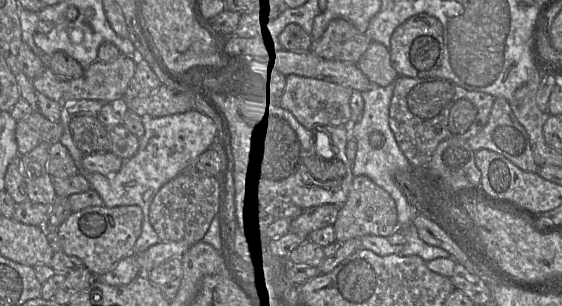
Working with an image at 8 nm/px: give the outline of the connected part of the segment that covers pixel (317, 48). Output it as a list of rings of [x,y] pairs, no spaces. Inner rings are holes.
[[[343,18],[330,21],[322,36],[313,43],[312,51],[325,59],[357,64],[372,40]]]

